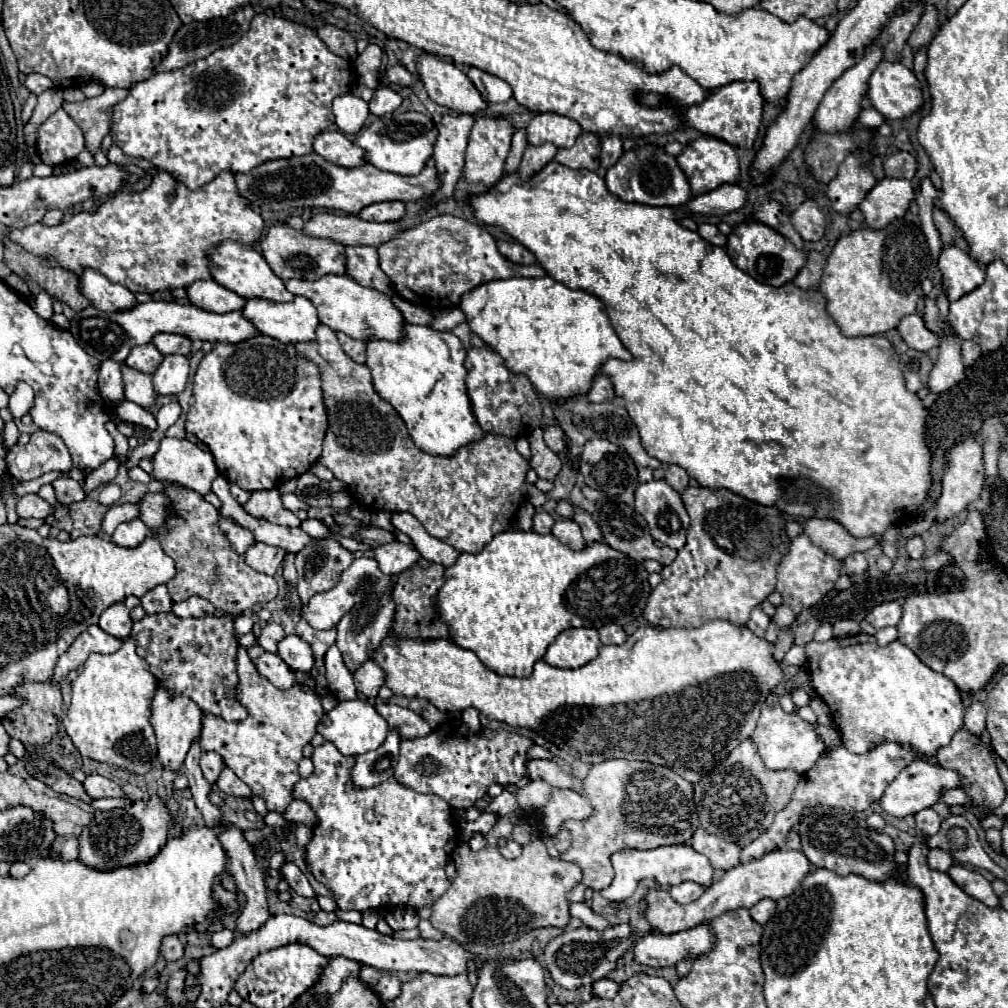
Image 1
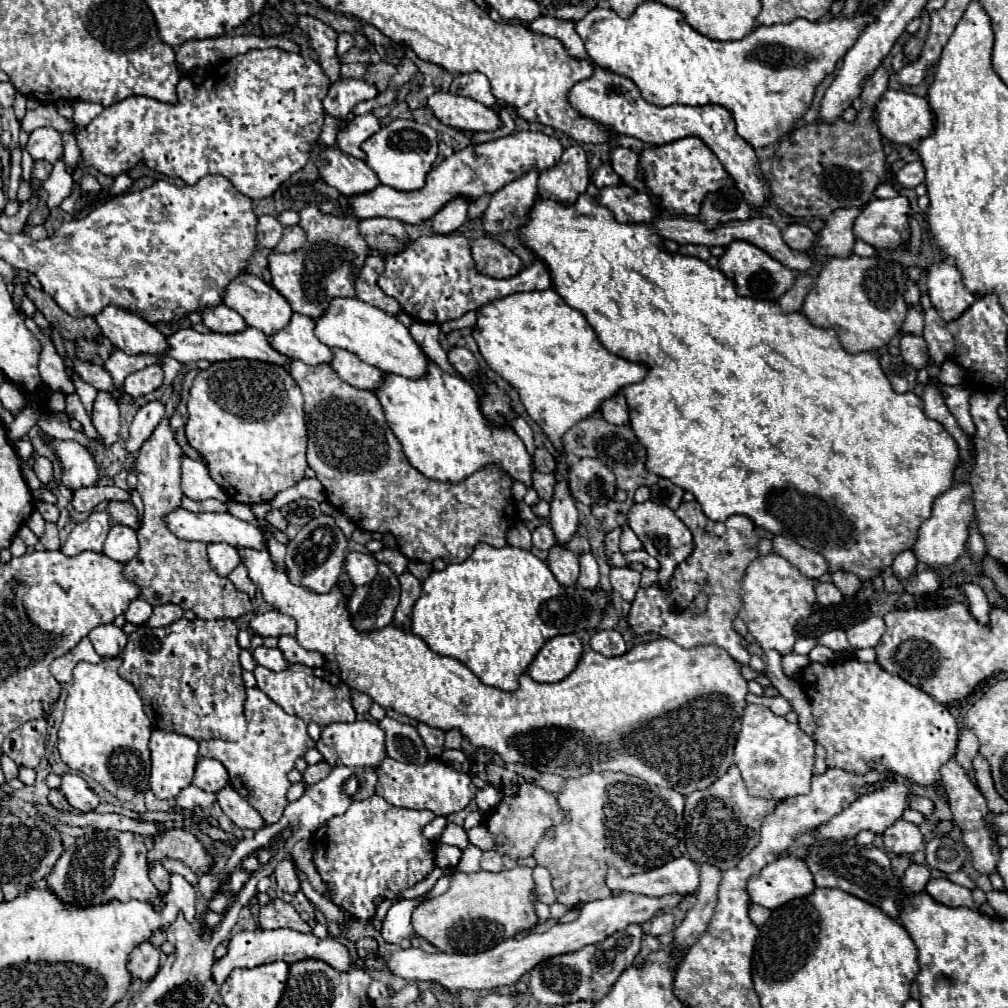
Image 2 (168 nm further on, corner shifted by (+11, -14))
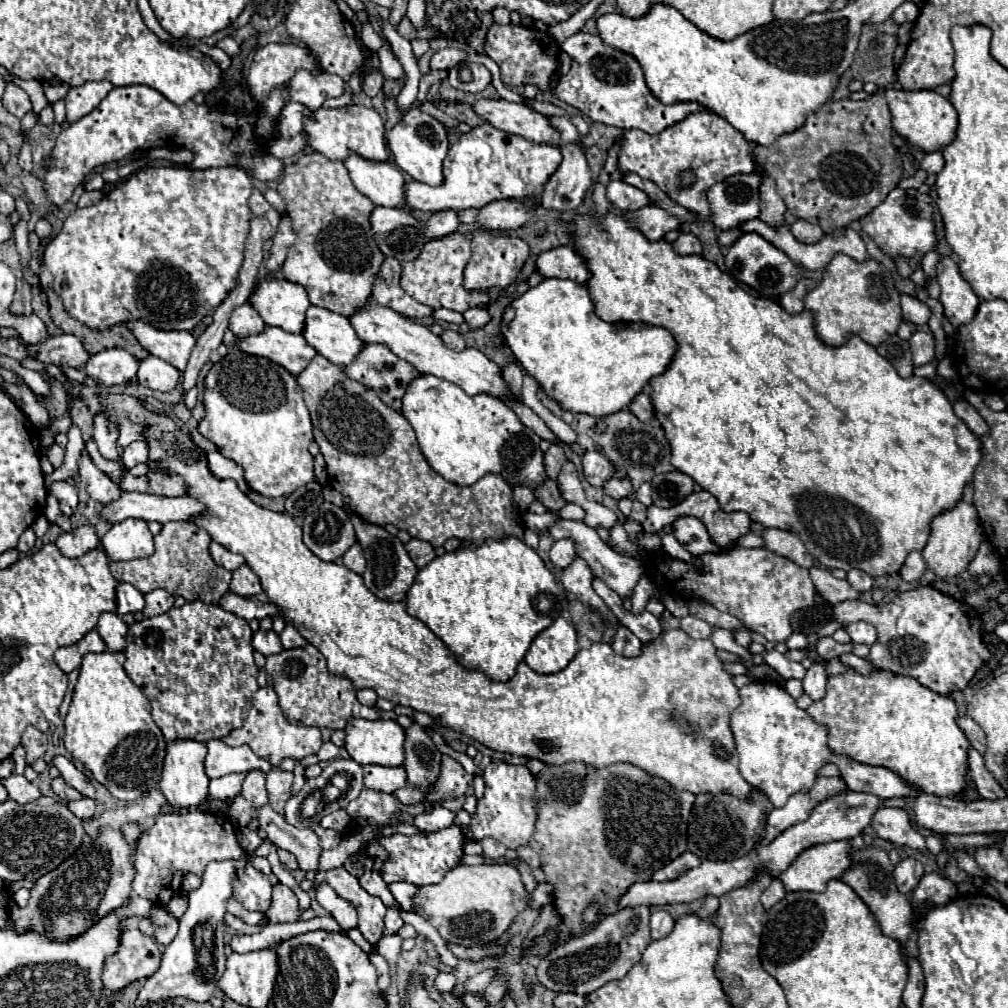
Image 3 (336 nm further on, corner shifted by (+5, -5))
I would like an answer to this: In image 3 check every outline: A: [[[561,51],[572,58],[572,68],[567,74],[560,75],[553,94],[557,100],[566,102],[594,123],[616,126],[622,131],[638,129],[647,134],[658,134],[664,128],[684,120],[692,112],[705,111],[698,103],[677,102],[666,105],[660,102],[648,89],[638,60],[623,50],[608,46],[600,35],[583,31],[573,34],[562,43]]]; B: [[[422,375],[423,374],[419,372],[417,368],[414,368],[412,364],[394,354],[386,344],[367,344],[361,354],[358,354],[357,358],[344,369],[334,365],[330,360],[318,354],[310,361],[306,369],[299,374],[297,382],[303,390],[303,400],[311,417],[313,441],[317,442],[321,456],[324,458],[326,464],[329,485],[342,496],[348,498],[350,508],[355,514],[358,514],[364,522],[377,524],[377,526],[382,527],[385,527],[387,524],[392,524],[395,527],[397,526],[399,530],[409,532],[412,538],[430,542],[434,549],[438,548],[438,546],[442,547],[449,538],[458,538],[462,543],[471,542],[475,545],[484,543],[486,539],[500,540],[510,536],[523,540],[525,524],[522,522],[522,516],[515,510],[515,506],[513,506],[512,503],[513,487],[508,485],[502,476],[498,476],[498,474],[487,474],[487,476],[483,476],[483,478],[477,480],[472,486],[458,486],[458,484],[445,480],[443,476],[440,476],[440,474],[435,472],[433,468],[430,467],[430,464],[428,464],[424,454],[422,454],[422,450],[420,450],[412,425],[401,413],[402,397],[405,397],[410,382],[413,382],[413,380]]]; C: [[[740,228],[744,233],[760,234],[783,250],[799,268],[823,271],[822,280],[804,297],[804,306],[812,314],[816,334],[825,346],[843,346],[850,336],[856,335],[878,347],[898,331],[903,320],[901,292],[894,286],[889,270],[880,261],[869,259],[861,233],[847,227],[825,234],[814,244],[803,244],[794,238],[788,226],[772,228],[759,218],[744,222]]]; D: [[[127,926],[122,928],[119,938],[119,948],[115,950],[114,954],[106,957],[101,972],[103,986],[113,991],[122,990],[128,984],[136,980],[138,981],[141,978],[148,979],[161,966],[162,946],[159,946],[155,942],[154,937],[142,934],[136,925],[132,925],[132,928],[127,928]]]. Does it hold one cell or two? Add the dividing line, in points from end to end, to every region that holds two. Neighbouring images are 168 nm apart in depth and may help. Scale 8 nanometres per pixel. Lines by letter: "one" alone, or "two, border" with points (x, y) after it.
A: one
B: two, border (344, 369), (343, 371), (349, 377), (370, 388), (388, 406), (400, 413)
C: two, border (868, 259), (860, 262), (844, 253), (838, 253), (823, 271)
D: one

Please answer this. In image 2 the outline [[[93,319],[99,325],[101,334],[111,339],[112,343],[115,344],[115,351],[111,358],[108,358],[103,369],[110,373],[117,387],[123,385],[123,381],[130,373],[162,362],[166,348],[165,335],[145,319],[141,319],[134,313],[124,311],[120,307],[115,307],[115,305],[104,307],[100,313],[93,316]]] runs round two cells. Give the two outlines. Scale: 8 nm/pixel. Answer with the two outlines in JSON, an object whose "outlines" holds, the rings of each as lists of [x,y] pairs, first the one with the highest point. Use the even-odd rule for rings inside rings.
{"outlines":[[[[108,305],[94,315],[93,319],[99,325],[101,334],[111,339],[115,348],[130,355],[165,355],[165,335],[138,315],[115,305]]],[[[115,348],[111,358],[108,358],[106,364],[104,364],[104,370],[110,373],[112,380],[115,380],[117,387],[123,385],[123,381],[126,380],[126,376],[134,371],[139,371],[145,367],[160,364],[163,356],[150,353],[140,353],[137,355],[130,355],[121,349]]]]}

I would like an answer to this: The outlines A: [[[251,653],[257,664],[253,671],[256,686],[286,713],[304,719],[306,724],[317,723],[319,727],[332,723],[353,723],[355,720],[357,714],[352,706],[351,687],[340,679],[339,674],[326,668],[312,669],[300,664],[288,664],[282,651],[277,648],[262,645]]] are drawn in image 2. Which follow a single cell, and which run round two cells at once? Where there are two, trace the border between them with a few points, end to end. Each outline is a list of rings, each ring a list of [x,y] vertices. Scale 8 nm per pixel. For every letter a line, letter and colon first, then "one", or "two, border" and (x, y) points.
A: two, border (289, 664), (284, 670), (279, 671), (260, 664), (257, 665)

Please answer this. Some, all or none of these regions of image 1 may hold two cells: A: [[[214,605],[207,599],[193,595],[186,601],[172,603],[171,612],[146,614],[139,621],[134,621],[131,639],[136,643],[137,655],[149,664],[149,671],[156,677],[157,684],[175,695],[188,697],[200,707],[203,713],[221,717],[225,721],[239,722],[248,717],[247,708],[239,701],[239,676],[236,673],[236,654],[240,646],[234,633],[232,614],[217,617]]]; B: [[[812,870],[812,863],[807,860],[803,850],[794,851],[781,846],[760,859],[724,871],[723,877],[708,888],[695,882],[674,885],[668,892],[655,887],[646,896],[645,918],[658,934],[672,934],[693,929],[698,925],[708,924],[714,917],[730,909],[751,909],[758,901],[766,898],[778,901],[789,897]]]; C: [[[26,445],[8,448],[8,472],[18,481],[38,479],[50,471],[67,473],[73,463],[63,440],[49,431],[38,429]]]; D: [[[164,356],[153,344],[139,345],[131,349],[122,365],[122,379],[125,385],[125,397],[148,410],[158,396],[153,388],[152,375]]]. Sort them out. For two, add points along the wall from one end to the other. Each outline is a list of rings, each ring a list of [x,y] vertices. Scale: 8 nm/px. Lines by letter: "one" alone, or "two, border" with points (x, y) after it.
A: two, border (171, 612), (182, 617), (199, 617), (209, 613), (213, 614)
B: two, border (706, 888), (695, 900), (686, 904), (676, 902), (668, 892)
C: one
D: two, border (123, 362), (137, 370), (151, 376)

